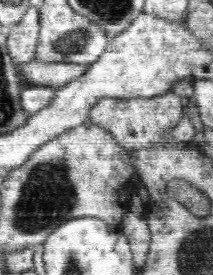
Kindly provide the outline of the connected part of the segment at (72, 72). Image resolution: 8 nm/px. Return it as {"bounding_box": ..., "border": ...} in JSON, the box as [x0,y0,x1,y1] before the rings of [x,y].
{"bounding_box":[19,57,88,89],"border":[[[35,57],[19,64],[20,76],[25,84],[49,86],[55,89],[84,74],[87,68],[88,64],[41,62]]]}

